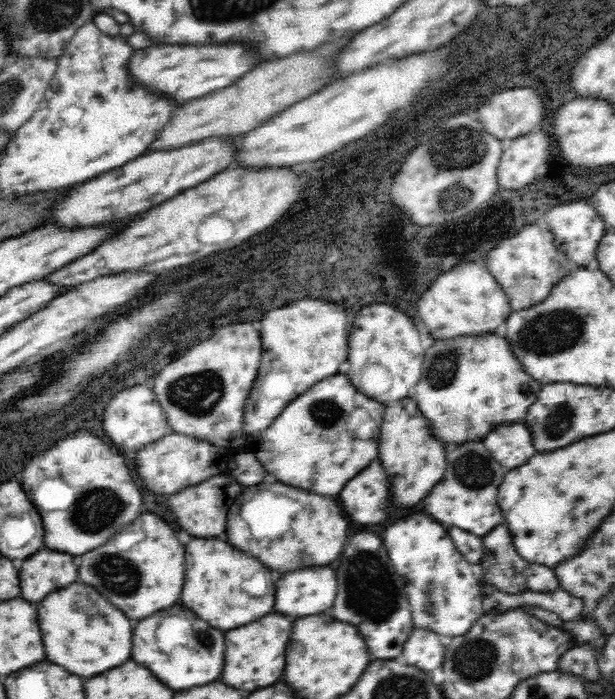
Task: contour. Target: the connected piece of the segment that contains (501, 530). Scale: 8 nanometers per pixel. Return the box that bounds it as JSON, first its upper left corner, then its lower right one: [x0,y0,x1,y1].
[477,525,560,594]

